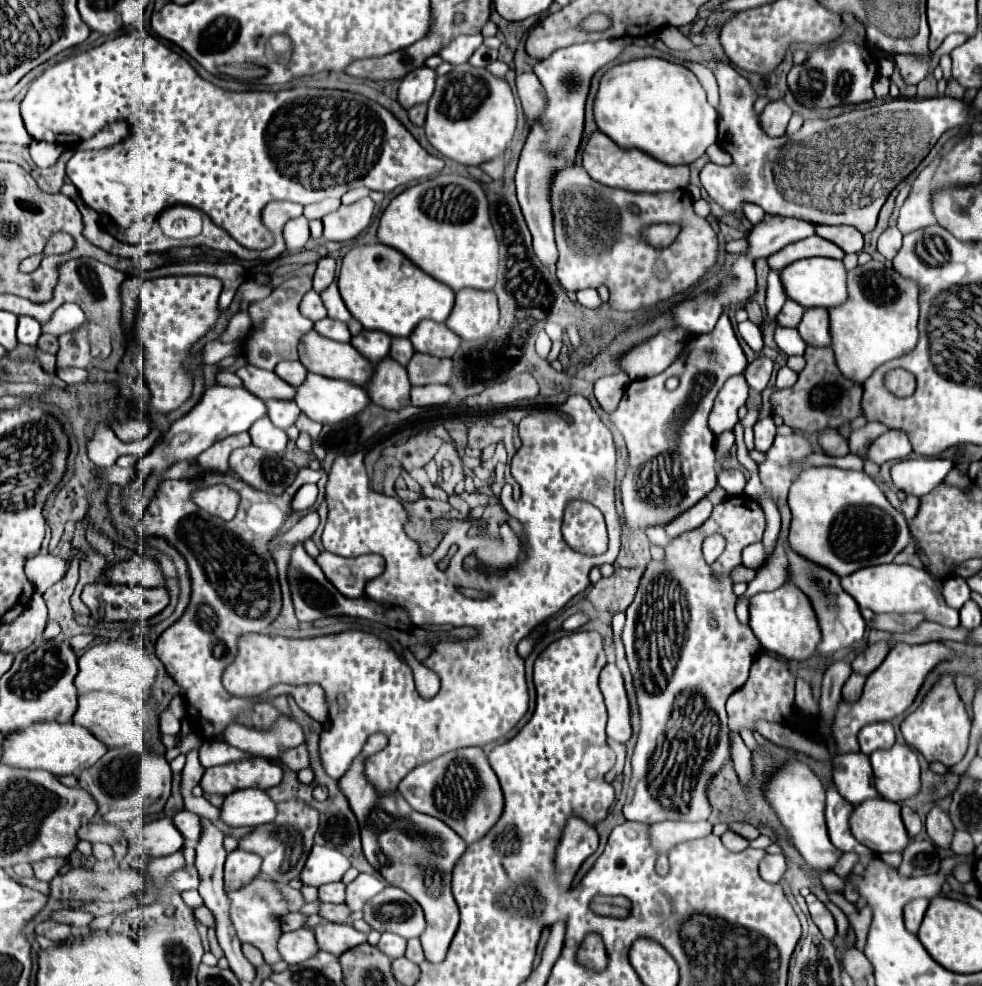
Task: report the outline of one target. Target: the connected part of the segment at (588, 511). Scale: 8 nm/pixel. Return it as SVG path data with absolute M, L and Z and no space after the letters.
M575 500L569 504L569 508L565 508L561 530L565 542L581 554L597 556L607 552L607 528L603 514L589 502Z

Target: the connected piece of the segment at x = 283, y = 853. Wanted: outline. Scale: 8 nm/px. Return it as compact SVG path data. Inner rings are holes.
M301 800L279 802L277 810L279 810L277 820L265 826L257 826L247 838L239 840L239 848L257 852L263 858L261 872L283 886L283 884L289 884L293 878L297 878L301 874L301 868L307 862L307 856L313 848L313 836L319 826L319 812L315 808L309 808Z

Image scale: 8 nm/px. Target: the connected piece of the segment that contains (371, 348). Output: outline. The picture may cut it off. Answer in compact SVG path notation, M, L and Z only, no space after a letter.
M361 330L361 334L351 338L351 344L373 364L387 358L391 350L391 338L379 330Z

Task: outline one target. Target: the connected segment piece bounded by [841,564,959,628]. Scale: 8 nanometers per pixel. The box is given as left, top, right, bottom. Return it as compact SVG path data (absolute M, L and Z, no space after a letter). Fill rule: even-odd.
M881 564L881 566L869 566L861 568L845 578L841 578L841 586L857 600L857 604L863 608L877 612L921 612L929 622L937 622L949 628L959 626L959 612L951 606L947 606L945 598L939 594L937 582L931 578L931 574L923 568L913 568L909 564Z

